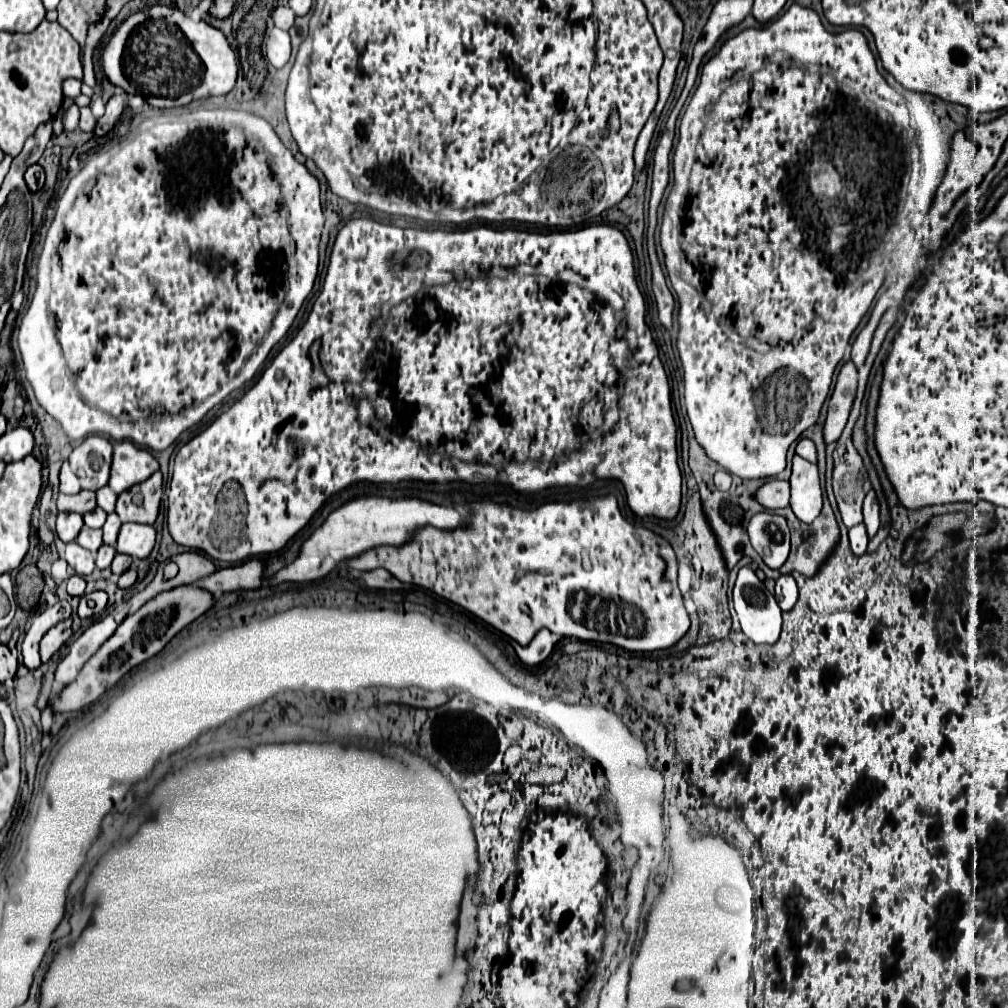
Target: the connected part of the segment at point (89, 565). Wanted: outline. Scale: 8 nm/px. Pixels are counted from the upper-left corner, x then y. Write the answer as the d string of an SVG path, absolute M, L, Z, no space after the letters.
M77 542L67 544L65 548L65 560L79 576L89 576L95 570L95 556L93 552L81 548Z

